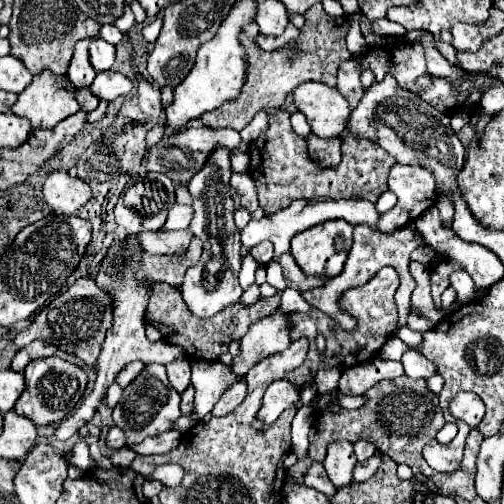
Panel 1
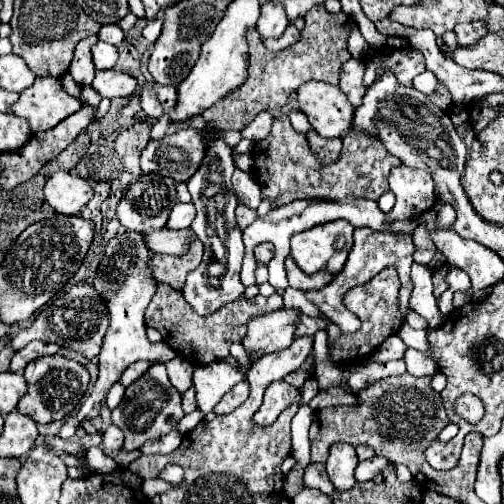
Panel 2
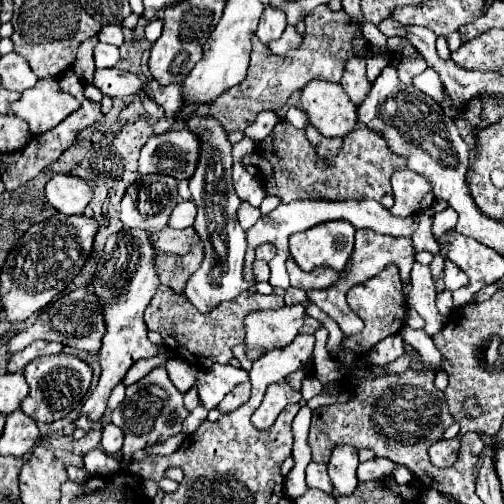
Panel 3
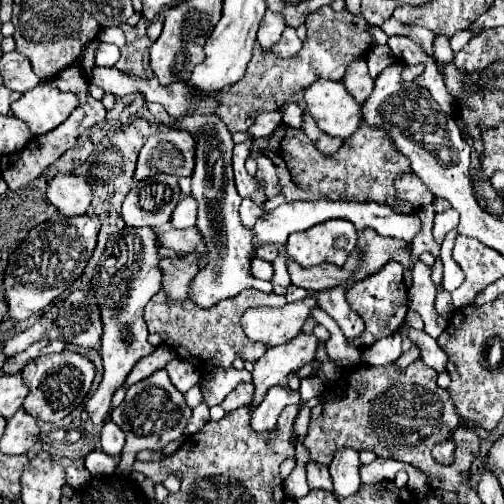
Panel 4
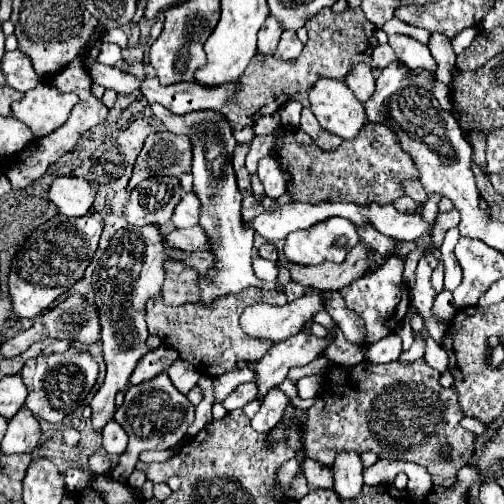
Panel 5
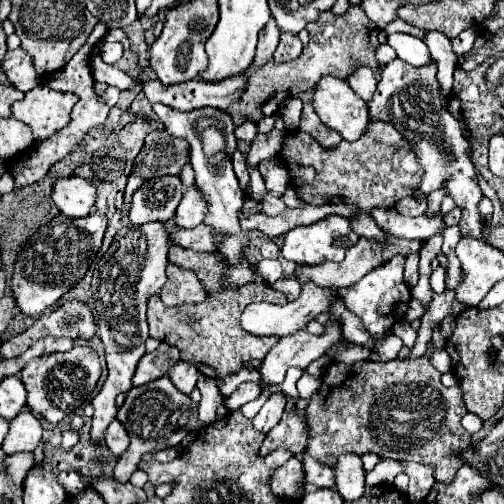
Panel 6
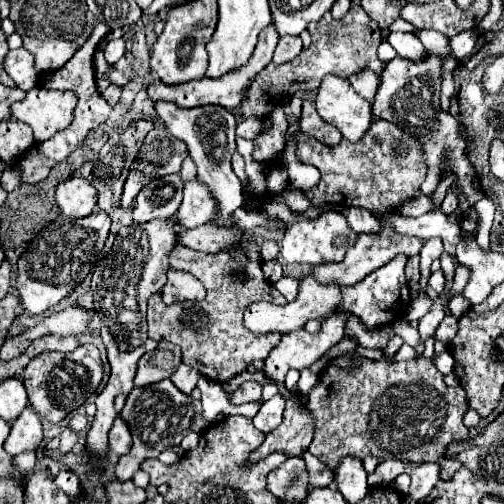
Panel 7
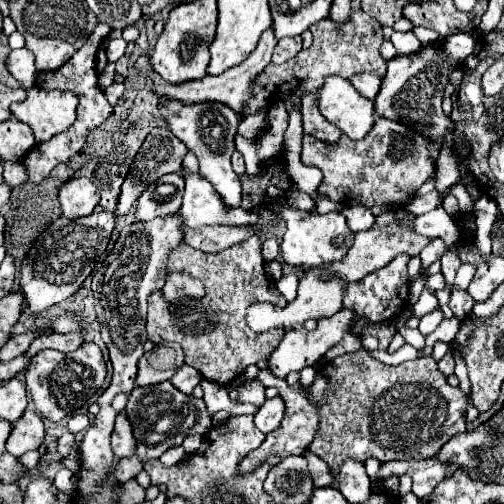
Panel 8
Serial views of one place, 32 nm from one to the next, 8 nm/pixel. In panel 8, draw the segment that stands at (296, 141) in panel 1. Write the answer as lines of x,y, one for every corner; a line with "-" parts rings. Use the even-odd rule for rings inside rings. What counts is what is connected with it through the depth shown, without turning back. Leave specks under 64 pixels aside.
378,118
372,132
362,140
350,140
340,136
338,142
328,144
314,136
304,134
302,140
302,164
316,166
322,170
324,180
318,186
320,194
330,196
342,206
404,206
408,204
418,188
432,176
436,168
434,158
430,156
432,140
422,132
416,132
410,124

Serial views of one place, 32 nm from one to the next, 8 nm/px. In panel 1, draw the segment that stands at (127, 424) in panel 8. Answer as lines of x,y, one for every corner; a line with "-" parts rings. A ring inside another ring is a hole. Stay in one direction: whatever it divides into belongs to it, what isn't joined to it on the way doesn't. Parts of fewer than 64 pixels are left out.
112,426
112,428
108,430
108,434
106,434
106,446
108,446
110,450
120,450
120,448
124,446
124,442
126,442
124,432
122,432
118,426

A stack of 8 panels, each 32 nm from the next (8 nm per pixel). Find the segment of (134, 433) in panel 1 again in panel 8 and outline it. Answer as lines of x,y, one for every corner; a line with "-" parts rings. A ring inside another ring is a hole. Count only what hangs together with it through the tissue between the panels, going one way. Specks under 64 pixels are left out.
170,382
158,386
136,386
124,410
128,410
128,418
132,418
132,426
136,428
138,450
134,458
118,462
114,472
118,484
136,478
136,474
144,468
144,462
160,458
172,446
180,446
188,434
208,434
212,428
212,416
206,410
206,402
202,398
184,396

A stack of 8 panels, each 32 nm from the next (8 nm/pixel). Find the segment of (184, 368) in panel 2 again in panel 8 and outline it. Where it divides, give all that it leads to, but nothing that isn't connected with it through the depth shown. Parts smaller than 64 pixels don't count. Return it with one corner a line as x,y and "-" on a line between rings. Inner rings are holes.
184,364
184,366
176,372
176,376
172,376
172,384
174,384
180,392
184,392
184,394
192,394
194,386
200,384
200,380
202,380
200,372
196,372
196,368
192,368
192,366
188,366
188,364

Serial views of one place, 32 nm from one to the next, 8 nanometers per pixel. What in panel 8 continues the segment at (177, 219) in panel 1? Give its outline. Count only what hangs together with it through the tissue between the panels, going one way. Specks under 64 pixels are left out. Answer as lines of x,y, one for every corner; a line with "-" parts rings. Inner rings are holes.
180,172
186,180
184,202
180,208
180,216
188,228
204,228
204,226
229,225
244,226
256,220
254,212
246,212
244,208
226,208
222,198
216,196
214,186
208,184
200,172

